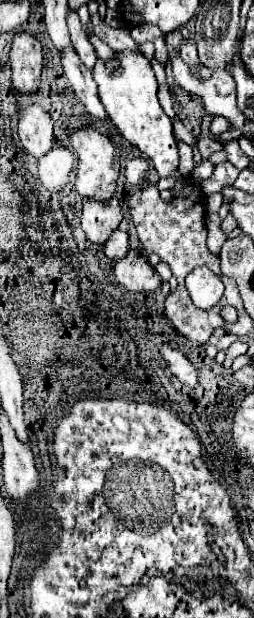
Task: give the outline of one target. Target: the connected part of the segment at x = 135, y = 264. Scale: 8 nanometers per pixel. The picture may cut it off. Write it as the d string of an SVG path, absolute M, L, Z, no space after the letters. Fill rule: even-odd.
M130 251L124 259L114 265L116 281L128 291L156 291L160 287L160 277L148 259L140 251Z

